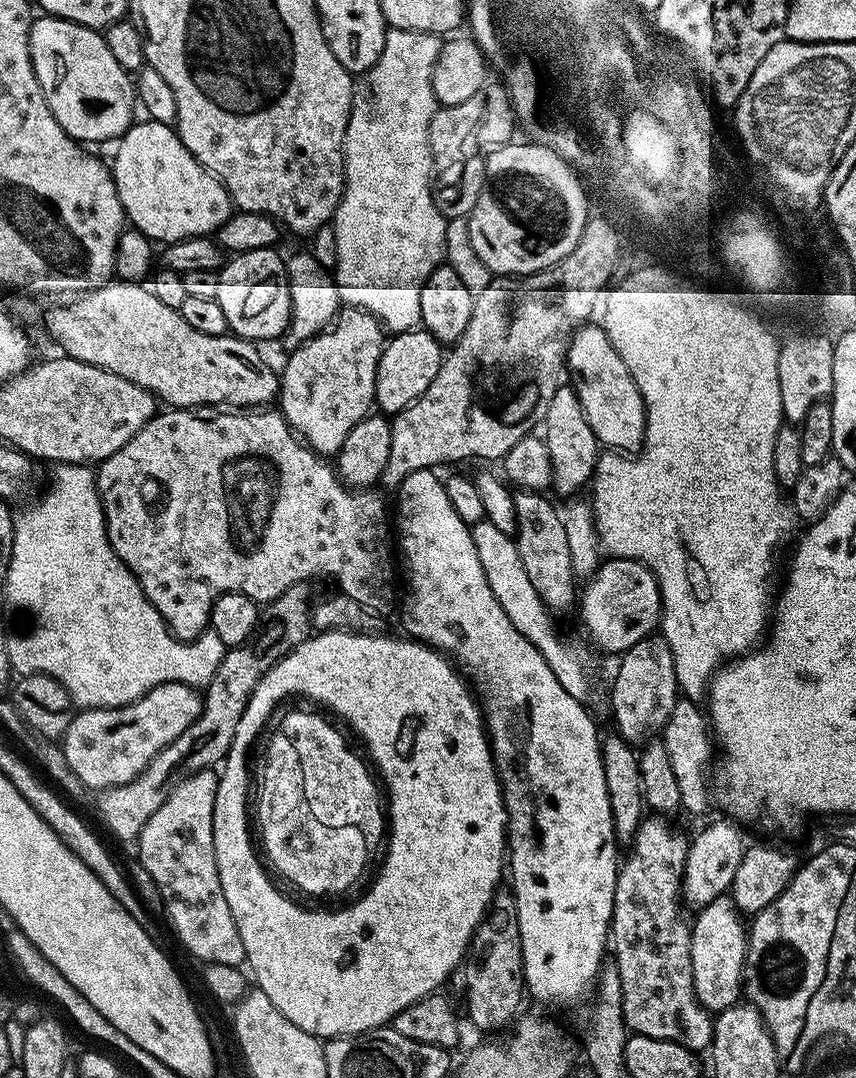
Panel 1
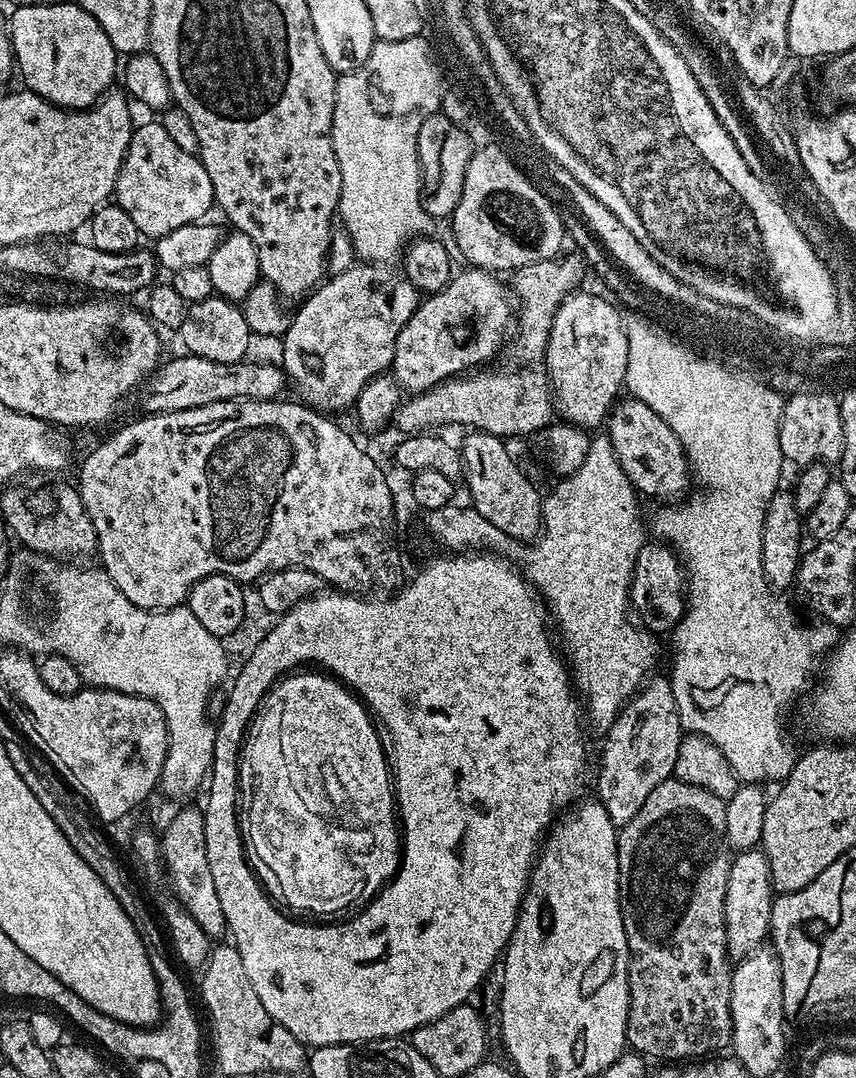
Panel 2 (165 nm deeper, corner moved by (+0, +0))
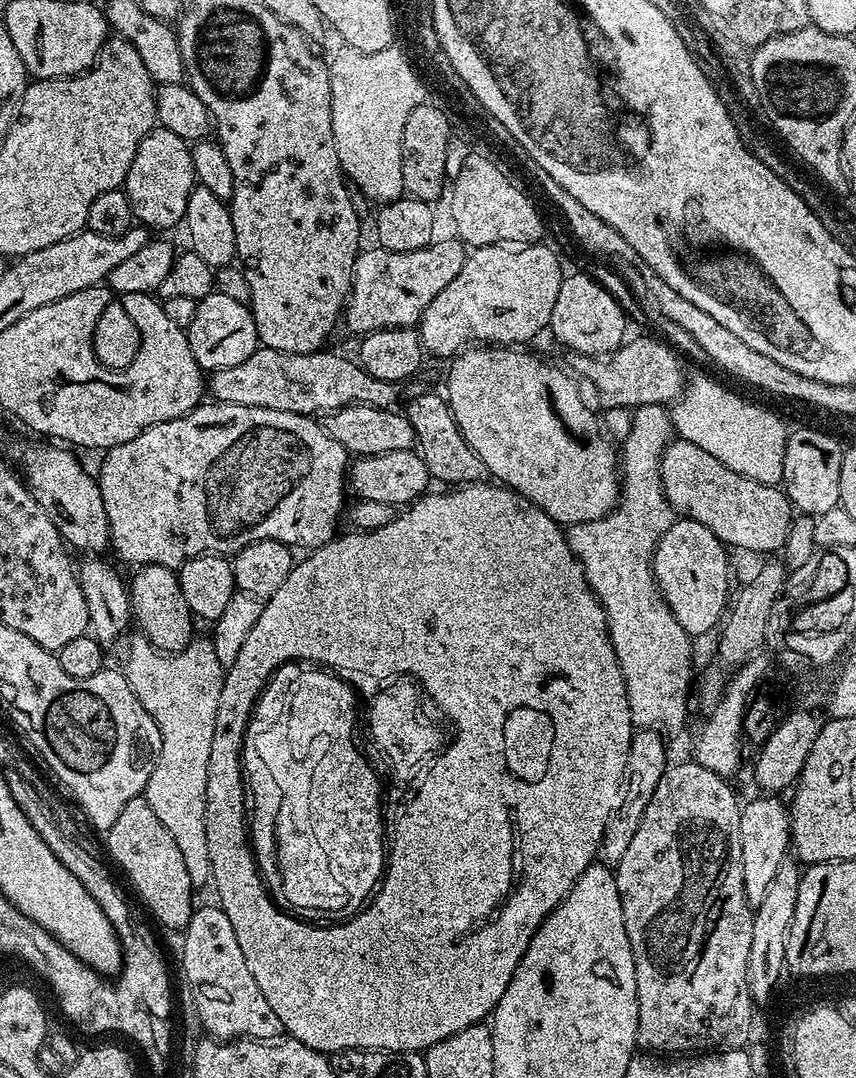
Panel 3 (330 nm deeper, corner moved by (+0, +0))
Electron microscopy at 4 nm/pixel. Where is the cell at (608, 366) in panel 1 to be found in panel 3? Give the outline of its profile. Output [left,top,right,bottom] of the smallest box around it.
[660,438,794,554]

